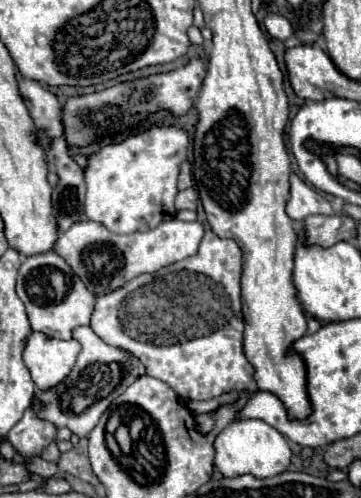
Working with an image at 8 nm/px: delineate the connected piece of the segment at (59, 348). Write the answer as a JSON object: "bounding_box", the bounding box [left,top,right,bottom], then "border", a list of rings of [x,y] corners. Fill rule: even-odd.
{"bounding_box":[24,332,80,390],"border":[[[32,332],[24,344],[24,364],[32,374],[38,390],[46,390],[62,382],[80,352],[80,344],[72,340],[56,340],[40,332]]]}

